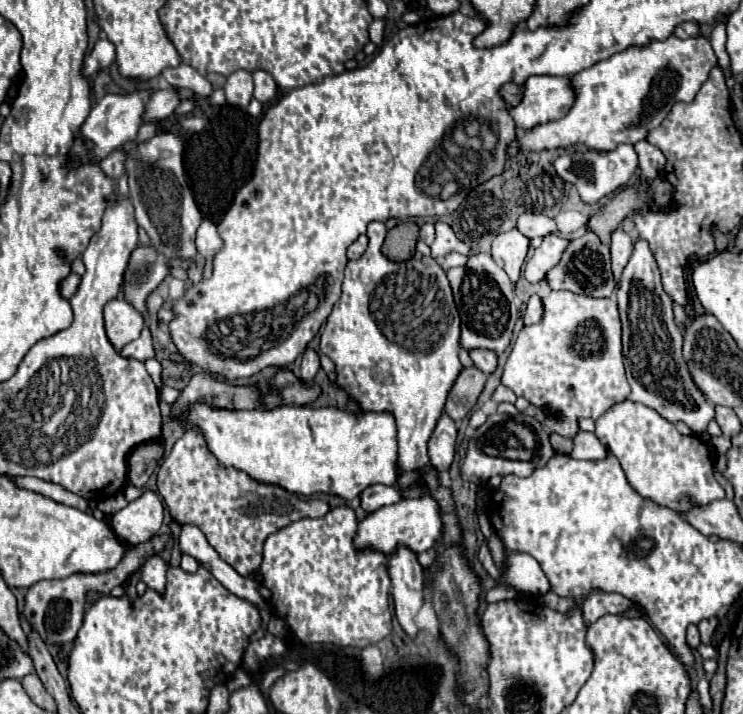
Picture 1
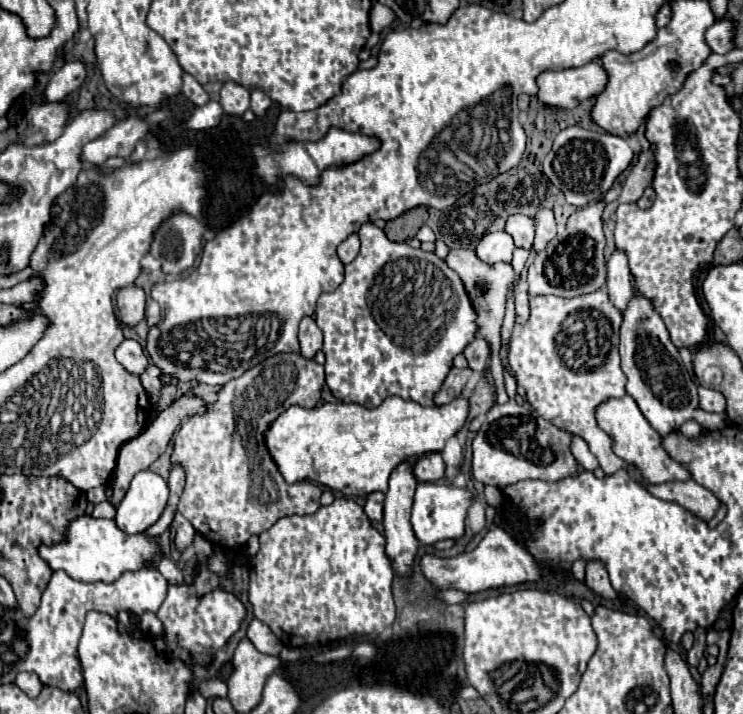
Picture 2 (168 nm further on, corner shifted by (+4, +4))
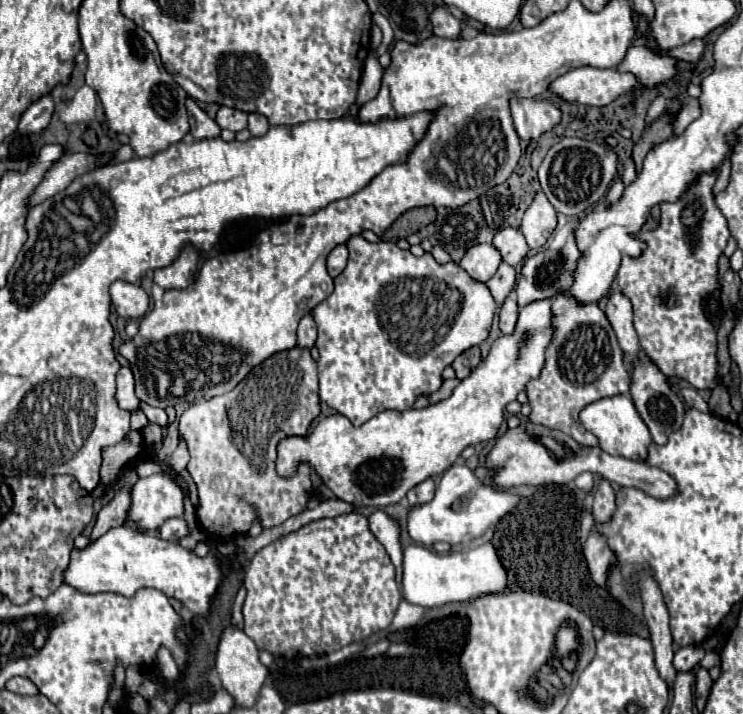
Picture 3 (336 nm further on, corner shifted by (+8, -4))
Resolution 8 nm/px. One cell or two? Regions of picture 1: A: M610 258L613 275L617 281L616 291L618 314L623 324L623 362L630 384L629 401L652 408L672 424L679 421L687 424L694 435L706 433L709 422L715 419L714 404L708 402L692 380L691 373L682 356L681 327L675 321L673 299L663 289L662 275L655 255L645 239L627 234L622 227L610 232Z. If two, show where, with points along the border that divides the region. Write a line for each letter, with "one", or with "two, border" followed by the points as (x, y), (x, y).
A: two, border (634, 238), (630, 255), (626, 264), (621, 269), (617, 282)

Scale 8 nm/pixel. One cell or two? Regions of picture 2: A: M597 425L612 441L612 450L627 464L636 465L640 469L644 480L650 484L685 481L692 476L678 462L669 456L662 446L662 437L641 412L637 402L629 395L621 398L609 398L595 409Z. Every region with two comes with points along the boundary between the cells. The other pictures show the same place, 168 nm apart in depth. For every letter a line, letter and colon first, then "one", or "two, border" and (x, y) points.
A: one

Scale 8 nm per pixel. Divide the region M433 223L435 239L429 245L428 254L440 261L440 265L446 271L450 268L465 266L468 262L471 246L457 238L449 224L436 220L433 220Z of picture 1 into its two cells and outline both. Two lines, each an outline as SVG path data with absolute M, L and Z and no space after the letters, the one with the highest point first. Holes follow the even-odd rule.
M433 220L435 239L432 244L429 245L428 254L435 258L435 260L441 261L448 254L458 252L458 254L470 255L471 246L460 238L457 238L455 232L449 224L443 221Z
M453 252L448 254L440 261L440 265L446 271L450 268L465 266L468 262L468 255L458 254L458 252Z

